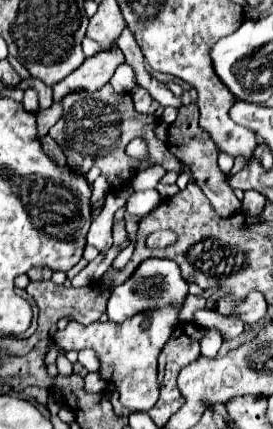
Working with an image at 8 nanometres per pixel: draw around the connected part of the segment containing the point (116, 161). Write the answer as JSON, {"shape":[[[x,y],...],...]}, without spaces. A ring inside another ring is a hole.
{"shape":[[[111,84],[103,86],[101,90],[89,94],[89,92],[73,92],[67,94],[63,98],[63,116],[61,120],[49,130],[49,136],[57,140],[57,144],[61,146],[61,150],[65,150],[67,156],[67,164],[77,172],[89,172],[91,166],[101,168],[101,174],[107,176],[111,188],[121,188],[129,182],[129,178],[133,176],[133,172],[137,170],[139,164],[147,166],[147,162],[151,164],[161,164],[165,170],[177,170],[181,172],[181,164],[179,160],[167,150],[167,146],[163,142],[159,142],[155,138],[155,126],[157,120],[153,116],[147,114],[139,114],[137,110],[133,110],[133,100],[131,94],[117,94]],[[101,116],[117,116],[115,124],[105,124],[103,120],[99,120]],[[133,138],[143,138],[147,142],[147,150],[149,156],[147,160],[133,160],[127,156],[125,148]]]}

